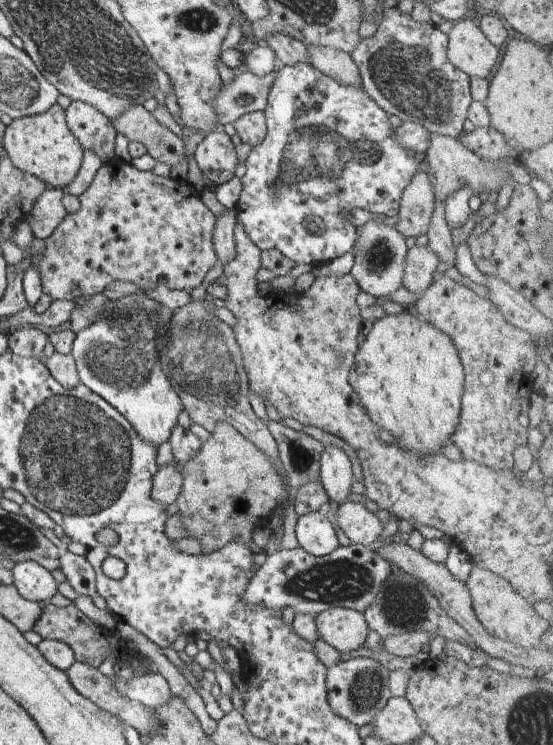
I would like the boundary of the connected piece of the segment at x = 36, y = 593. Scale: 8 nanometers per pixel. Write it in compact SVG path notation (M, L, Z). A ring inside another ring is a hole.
M22 561L11 569L13 585L22 598L45 604L58 592L51 572L36 561Z

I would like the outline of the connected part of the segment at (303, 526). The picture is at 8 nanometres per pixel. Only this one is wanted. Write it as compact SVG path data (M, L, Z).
M314 511L302 515L297 520L295 534L299 546L308 554L323 557L333 553L338 547L336 532L327 515Z

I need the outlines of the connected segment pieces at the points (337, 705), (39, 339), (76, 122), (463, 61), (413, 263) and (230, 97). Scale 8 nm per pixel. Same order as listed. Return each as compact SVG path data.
M356 657L327 669L327 697L331 709L357 727L372 723L391 697L390 671L369 657Z
M22 326L7 333L8 350L19 357L40 358L46 344L48 336L35 326Z
M71 101L65 121L84 150L96 153L103 163L116 158L114 139L118 132L99 110L82 101Z
M466 16L447 35L447 60L470 78L486 79L498 62L499 48Z
M428 245L407 249L403 286L410 292L423 293L433 282L441 260Z
M245 70L236 72L233 82L221 89L213 105L219 114L220 125L233 122L243 114L263 111L277 70L265 75L257 75Z

